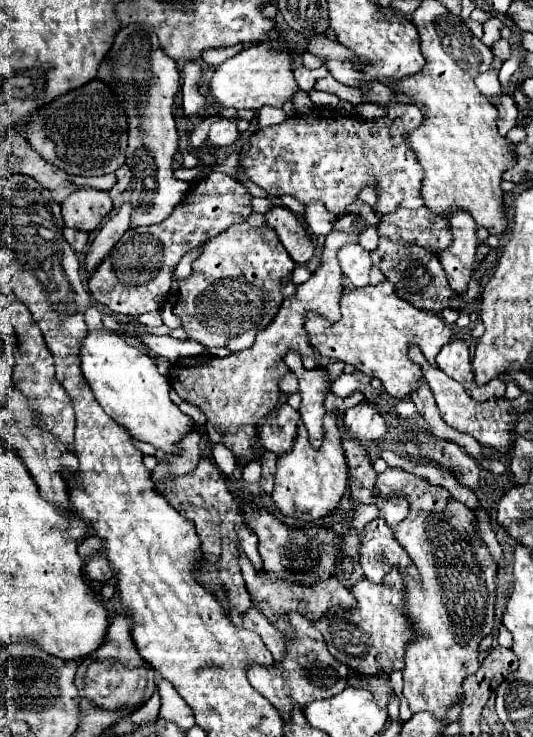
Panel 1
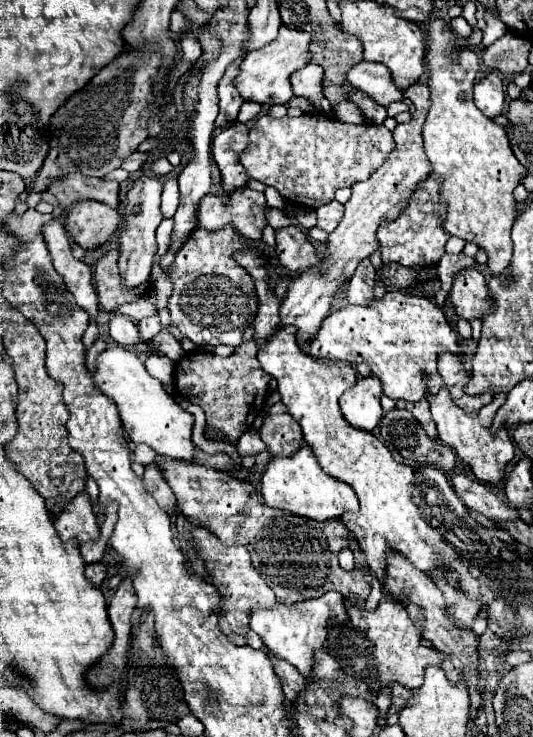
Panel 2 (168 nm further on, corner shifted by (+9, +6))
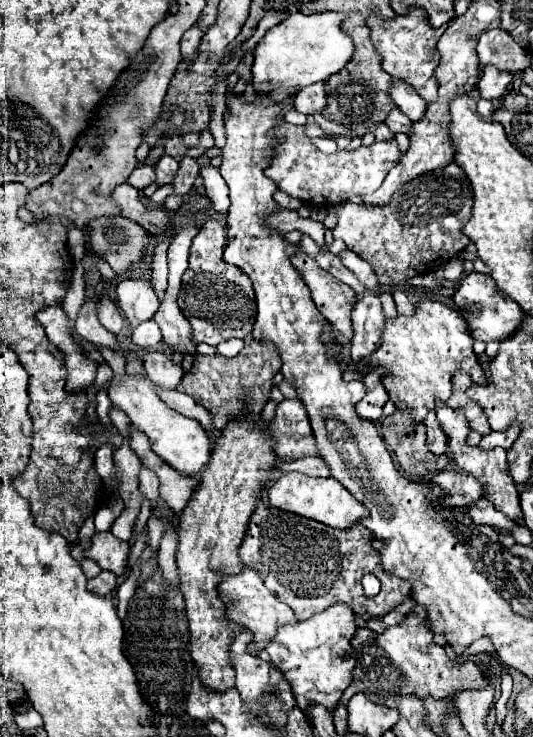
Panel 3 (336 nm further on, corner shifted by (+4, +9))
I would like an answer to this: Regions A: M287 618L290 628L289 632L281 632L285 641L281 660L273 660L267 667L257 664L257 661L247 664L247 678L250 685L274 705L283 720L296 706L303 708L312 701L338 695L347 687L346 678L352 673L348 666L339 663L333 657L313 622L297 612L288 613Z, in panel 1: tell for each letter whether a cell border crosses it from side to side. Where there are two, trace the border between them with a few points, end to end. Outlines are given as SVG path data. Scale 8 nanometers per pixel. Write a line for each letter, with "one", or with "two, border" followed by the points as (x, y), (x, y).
A: one

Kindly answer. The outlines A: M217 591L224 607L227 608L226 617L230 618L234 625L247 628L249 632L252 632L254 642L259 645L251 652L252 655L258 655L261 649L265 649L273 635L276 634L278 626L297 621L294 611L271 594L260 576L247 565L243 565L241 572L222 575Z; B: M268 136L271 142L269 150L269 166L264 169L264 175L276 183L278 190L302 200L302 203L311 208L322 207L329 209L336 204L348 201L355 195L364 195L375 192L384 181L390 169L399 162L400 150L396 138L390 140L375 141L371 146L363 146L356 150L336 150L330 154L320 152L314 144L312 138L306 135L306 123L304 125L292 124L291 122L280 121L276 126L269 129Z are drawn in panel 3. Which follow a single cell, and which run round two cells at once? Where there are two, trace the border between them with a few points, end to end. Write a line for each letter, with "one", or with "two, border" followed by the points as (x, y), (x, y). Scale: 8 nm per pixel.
A: one
B: one

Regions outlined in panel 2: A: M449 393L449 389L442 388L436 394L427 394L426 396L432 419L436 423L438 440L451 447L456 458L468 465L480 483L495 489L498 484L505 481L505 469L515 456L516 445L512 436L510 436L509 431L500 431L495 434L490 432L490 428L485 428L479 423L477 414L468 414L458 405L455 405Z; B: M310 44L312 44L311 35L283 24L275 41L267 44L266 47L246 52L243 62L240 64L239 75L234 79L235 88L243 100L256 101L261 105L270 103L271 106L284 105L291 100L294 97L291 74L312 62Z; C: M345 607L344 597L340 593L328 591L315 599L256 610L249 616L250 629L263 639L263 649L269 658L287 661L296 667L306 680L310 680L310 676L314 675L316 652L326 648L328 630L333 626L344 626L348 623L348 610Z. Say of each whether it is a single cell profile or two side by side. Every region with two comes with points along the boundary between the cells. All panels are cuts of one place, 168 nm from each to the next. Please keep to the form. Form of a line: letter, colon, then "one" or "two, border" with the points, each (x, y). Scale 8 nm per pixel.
A: one
B: one
C: one

